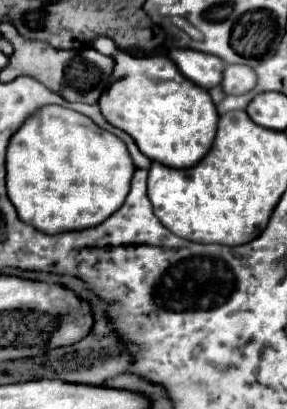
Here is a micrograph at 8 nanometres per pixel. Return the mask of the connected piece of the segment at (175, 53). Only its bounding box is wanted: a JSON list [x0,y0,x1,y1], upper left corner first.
[168,48,224,88]

